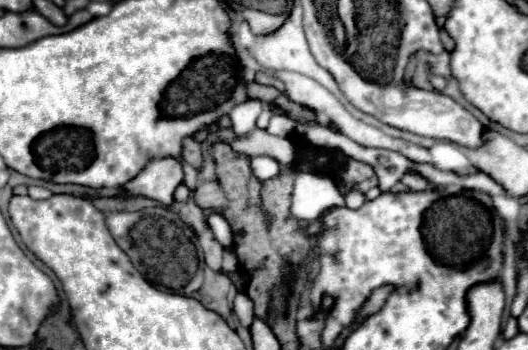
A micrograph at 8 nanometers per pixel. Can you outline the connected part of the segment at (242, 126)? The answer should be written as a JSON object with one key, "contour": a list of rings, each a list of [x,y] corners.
{"contour":[[[245,100],[237,106],[233,106],[233,110],[229,112],[233,132],[237,136],[245,136],[247,132],[251,132],[255,128],[255,120],[257,120],[259,112],[263,110],[263,106],[265,106],[265,102],[261,102],[261,100]]]}

